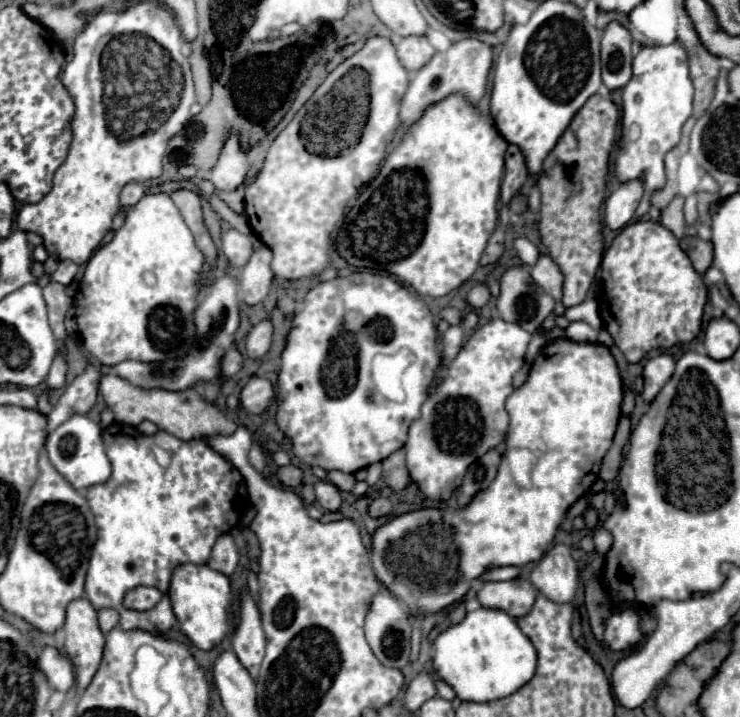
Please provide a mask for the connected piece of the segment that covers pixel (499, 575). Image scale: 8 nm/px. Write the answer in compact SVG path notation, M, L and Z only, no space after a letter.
M517 566L491 568L491 570L487 570L487 572L481 576L481 580L513 580L513 578L519 576L519 572L521 572L521 568L517 568Z

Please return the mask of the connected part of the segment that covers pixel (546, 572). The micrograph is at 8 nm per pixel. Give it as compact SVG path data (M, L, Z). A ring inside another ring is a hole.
M555 544L533 568L531 584L553 602L573 602L579 586L577 562L569 546Z

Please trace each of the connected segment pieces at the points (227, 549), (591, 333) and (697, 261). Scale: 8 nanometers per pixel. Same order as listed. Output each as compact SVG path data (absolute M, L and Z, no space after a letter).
M223 534L223 536L219 536L219 540L215 542L215 548L211 550L211 558L209 558L207 566L229 576L229 574L233 574L237 560L239 560L239 552L237 552L235 540L229 534Z
M571 322L565 332L573 342L597 342L597 330L593 330L587 322Z
M685 236L681 238L681 248L693 262L693 268L703 274L713 262L713 246L709 240L701 240L699 236Z

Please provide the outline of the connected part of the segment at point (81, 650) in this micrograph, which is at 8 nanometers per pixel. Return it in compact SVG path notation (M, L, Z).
M79 598L67 606L63 630L65 650L77 674L77 686L87 688L99 668L105 646L105 636L97 624L97 610L89 600Z

